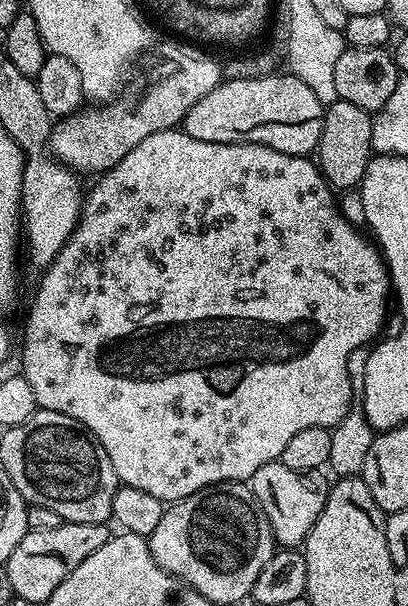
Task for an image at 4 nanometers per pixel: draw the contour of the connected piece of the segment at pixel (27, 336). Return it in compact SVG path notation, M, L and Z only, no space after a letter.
M176 127L141 139L121 163L96 181L99 182L92 189L90 186L86 190L83 213L73 235L57 251L53 263L42 270L39 290L23 325L21 376L29 379L38 408L69 415L69 419L77 419L83 425L109 455L109 463L113 463L113 471L122 484L149 491L149 495L170 503L224 481L247 483L265 463L279 460L293 435L309 427L331 429L351 410L347 360L351 353L362 345L370 346L380 336L379 328L387 317L389 274L378 248L347 222L331 186L310 156L285 155L268 145L205 143Z

